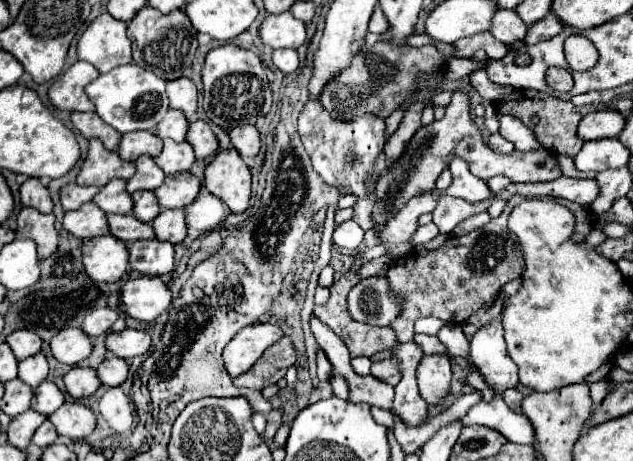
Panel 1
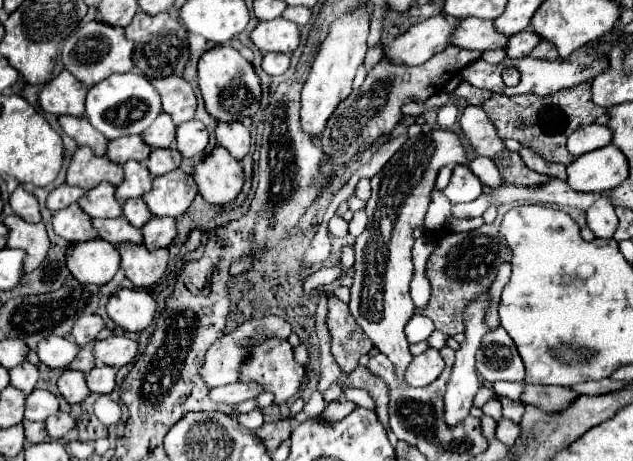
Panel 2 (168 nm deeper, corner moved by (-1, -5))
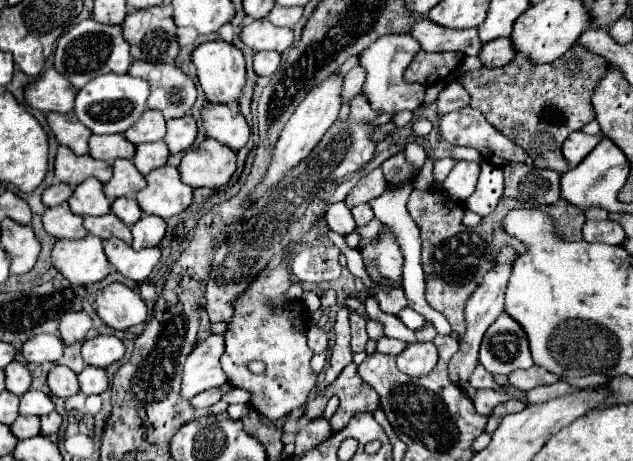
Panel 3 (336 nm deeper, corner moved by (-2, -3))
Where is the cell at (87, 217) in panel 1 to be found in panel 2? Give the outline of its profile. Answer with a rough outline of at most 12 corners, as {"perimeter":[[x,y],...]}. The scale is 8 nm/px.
{"perimeter":[[77,203],[53,213],[53,229],[69,243],[97,239]]}

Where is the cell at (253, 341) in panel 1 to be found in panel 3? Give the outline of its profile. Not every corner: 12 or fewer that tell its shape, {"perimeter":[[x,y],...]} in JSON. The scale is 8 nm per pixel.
{"perimeter":[[210,335],[188,355],[182,397],[220,387],[224,337]]}

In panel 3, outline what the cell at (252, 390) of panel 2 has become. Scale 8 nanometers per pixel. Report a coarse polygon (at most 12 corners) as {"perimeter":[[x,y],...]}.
{"perimeter":[[230,385],[202,391],[190,399],[194,409],[208,409]]}

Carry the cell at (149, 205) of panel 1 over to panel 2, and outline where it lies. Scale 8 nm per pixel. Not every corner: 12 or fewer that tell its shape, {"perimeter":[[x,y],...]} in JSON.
{"perimeter":[[141,197],[127,199],[123,217],[143,227],[153,215]]}

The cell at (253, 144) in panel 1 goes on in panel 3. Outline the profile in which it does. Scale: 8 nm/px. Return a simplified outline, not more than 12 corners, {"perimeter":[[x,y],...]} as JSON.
{"perimeter":[[206,103],[200,111],[208,137],[238,151],[250,137],[242,115],[228,105]]}

